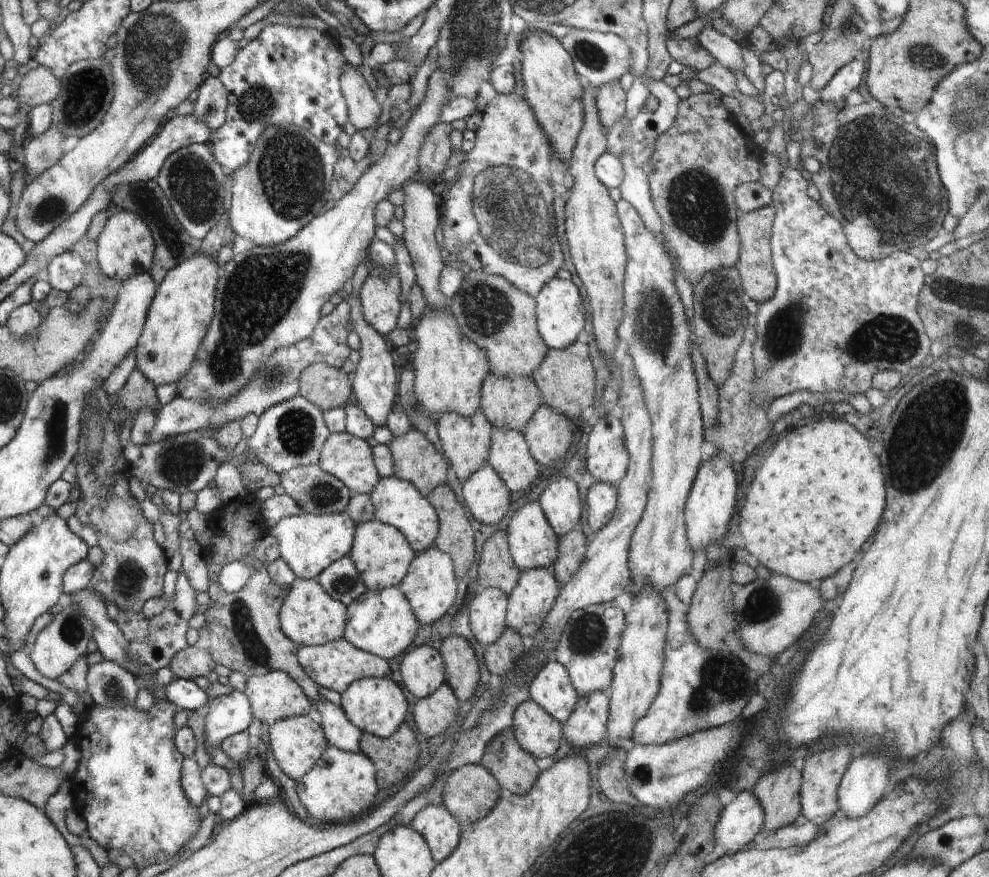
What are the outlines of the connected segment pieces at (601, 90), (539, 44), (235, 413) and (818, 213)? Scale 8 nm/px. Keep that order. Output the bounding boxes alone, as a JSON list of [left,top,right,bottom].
[[596,82,626,131],[519,26,584,167],[148,300,351,442],[752,166,932,404]]

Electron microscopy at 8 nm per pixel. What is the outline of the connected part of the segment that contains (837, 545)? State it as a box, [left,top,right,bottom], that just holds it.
[738,415,886,584]

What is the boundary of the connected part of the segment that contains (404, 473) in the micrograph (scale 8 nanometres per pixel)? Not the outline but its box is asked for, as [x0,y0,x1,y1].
[387,428,446,498]

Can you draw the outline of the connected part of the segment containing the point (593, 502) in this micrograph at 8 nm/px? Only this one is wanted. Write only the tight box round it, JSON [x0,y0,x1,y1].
[587,481,617,532]

